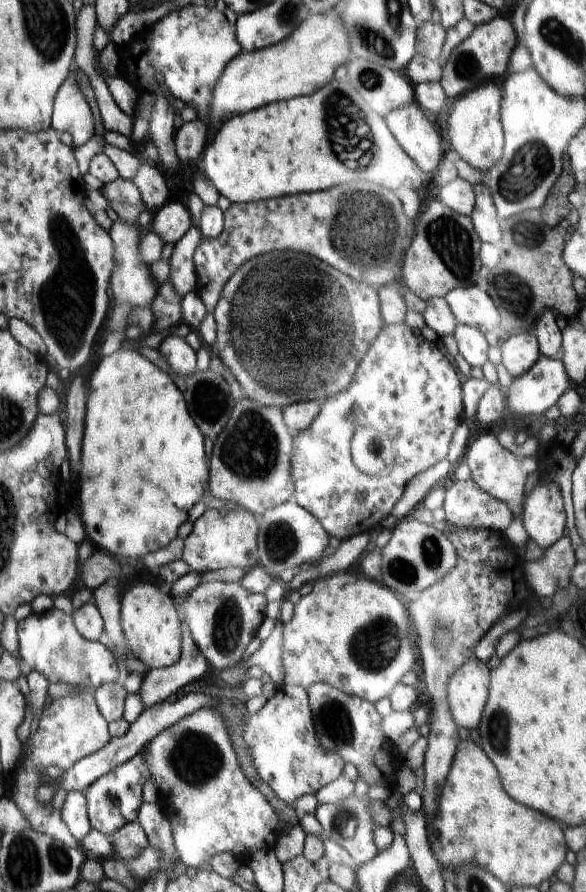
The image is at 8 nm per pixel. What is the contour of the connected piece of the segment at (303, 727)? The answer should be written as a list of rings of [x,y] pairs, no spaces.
[[[279,685],[276,694],[272,695],[255,713],[250,712],[245,722],[245,731],[242,738],[251,750],[254,766],[260,778],[276,793],[282,802],[293,808],[294,802],[304,794],[314,794],[317,791],[334,782],[340,774],[343,774],[345,760],[338,756],[337,752],[326,749],[317,737],[312,724],[312,713],[307,697],[307,689],[292,685]]]

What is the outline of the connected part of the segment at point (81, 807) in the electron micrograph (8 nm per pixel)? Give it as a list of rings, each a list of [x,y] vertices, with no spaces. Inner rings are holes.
[[[70,791],[67,794],[61,816],[78,842],[92,830],[87,815],[87,800],[82,791]]]

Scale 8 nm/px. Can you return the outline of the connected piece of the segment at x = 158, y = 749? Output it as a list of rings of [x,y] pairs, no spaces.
[[[203,708],[185,716],[168,730],[158,733],[147,744],[144,754],[151,768],[151,782],[159,790],[157,805],[171,824],[175,854],[190,871],[209,867],[210,858],[220,852],[230,852],[240,864],[248,864],[254,851],[274,851],[282,833],[279,818],[242,772],[220,709]]]

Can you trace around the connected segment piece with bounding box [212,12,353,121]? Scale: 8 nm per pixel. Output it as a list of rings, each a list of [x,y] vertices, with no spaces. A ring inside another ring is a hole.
[[[332,12],[310,13],[305,22],[281,43],[273,44],[260,51],[243,50],[225,68],[213,92],[213,112],[215,117],[225,119],[256,111],[261,106],[314,94],[318,88],[326,86],[334,79],[334,72],[353,57],[349,31],[343,20]]]

